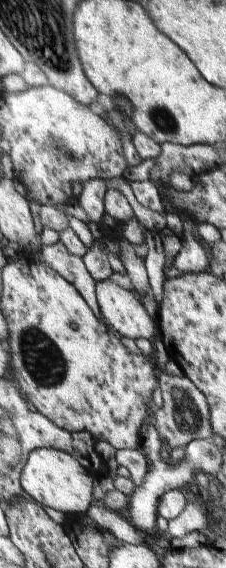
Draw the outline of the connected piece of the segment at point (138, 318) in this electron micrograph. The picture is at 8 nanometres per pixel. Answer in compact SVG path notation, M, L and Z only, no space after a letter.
M111 278L96 283L96 298L100 312L116 329L119 337L154 341L158 333L155 322L133 289L117 285Z

